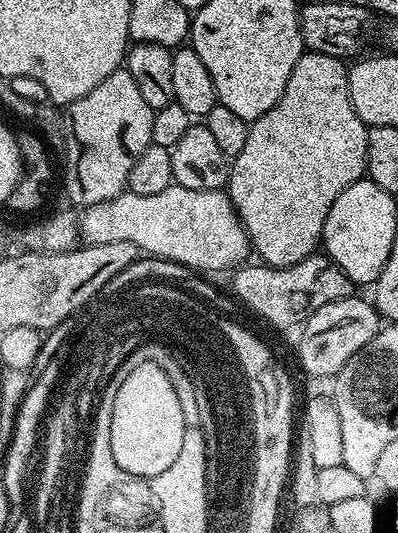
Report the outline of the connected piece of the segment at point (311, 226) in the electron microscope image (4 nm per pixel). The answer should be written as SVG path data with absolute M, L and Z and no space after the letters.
M310 50L302 54L299 64L295 64L290 78L287 79L287 88L283 88L283 96L275 100L275 108L267 108L263 116L259 116L254 122L249 123L247 141L243 143L243 152L239 152L237 158L232 159L229 168L229 181L227 193L231 204L237 210L245 231L249 233L249 244L254 255L258 254L260 261L266 266L294 266L299 264L308 254L314 253L322 245L321 233L323 224L327 220L327 212L331 212L331 204L335 204L335 196L343 192L351 184L366 177L365 161L367 160L367 127L365 121L358 116L351 104L351 92L349 91L349 66L342 59L335 56L327 56L323 52Z

